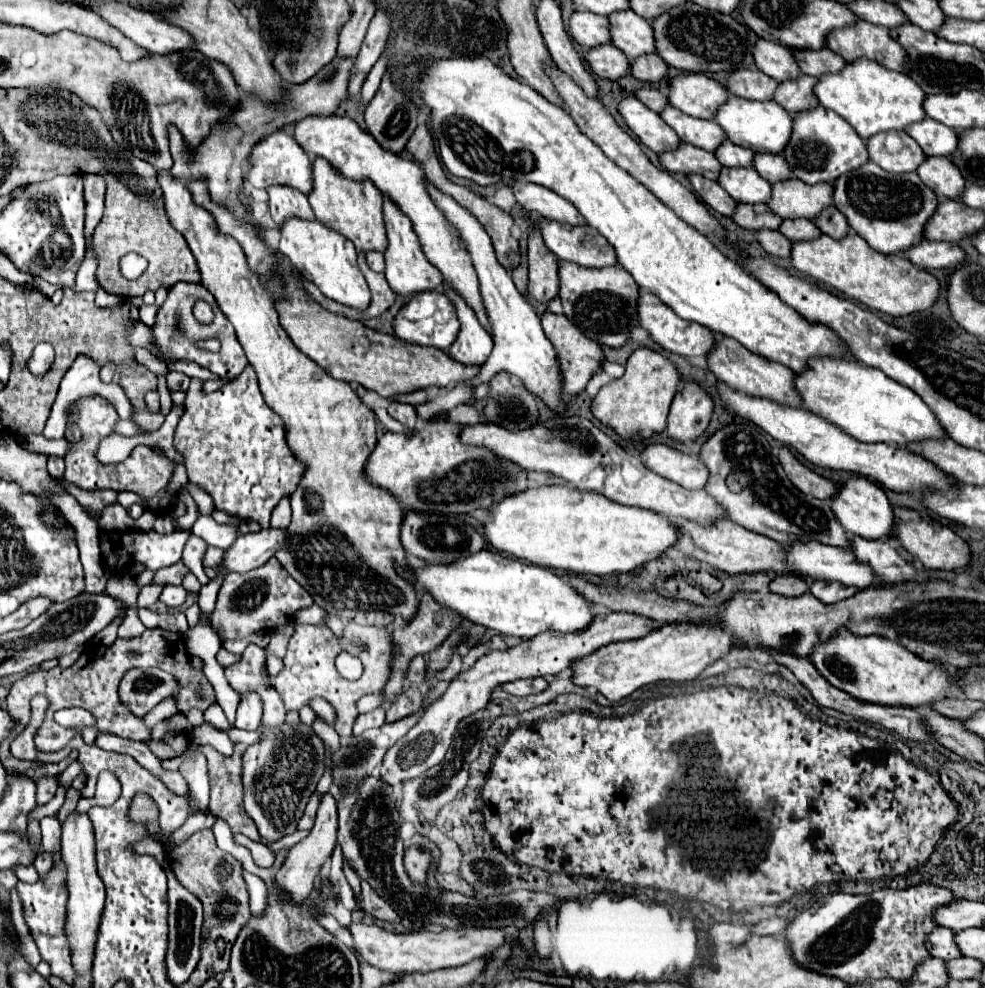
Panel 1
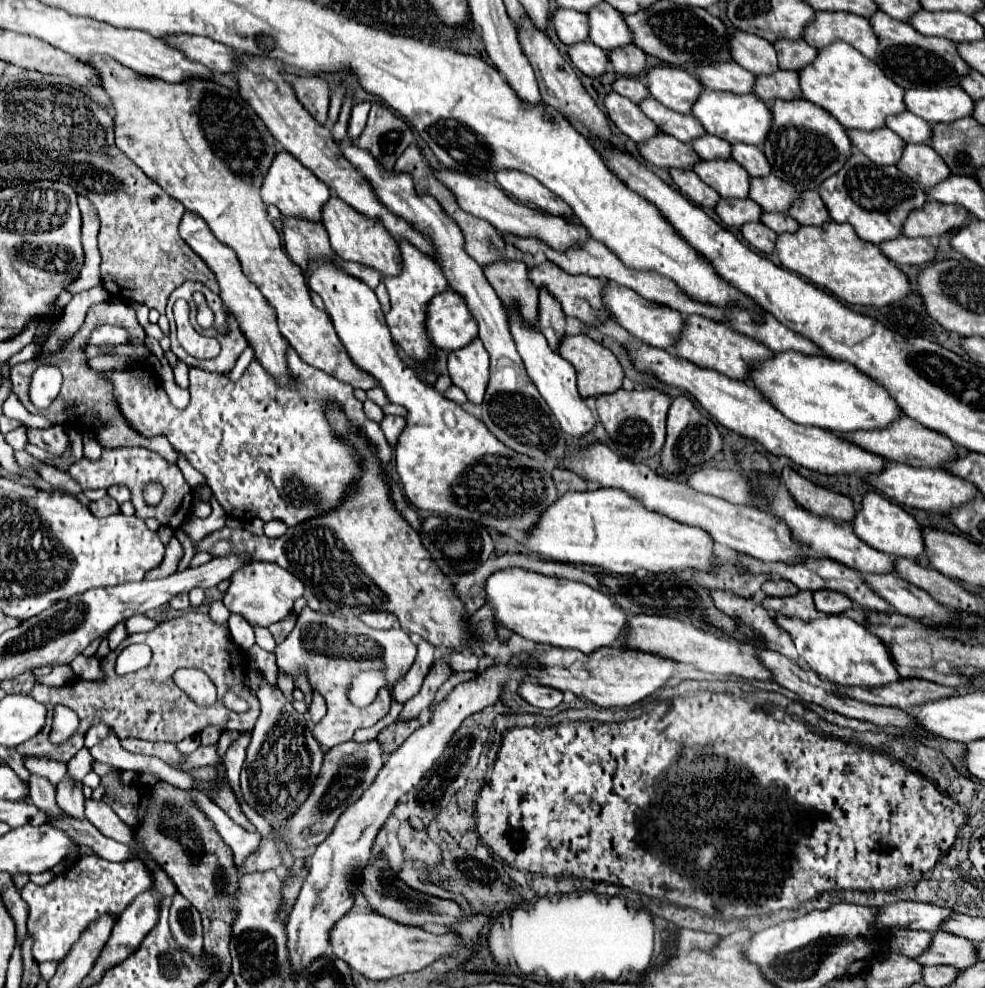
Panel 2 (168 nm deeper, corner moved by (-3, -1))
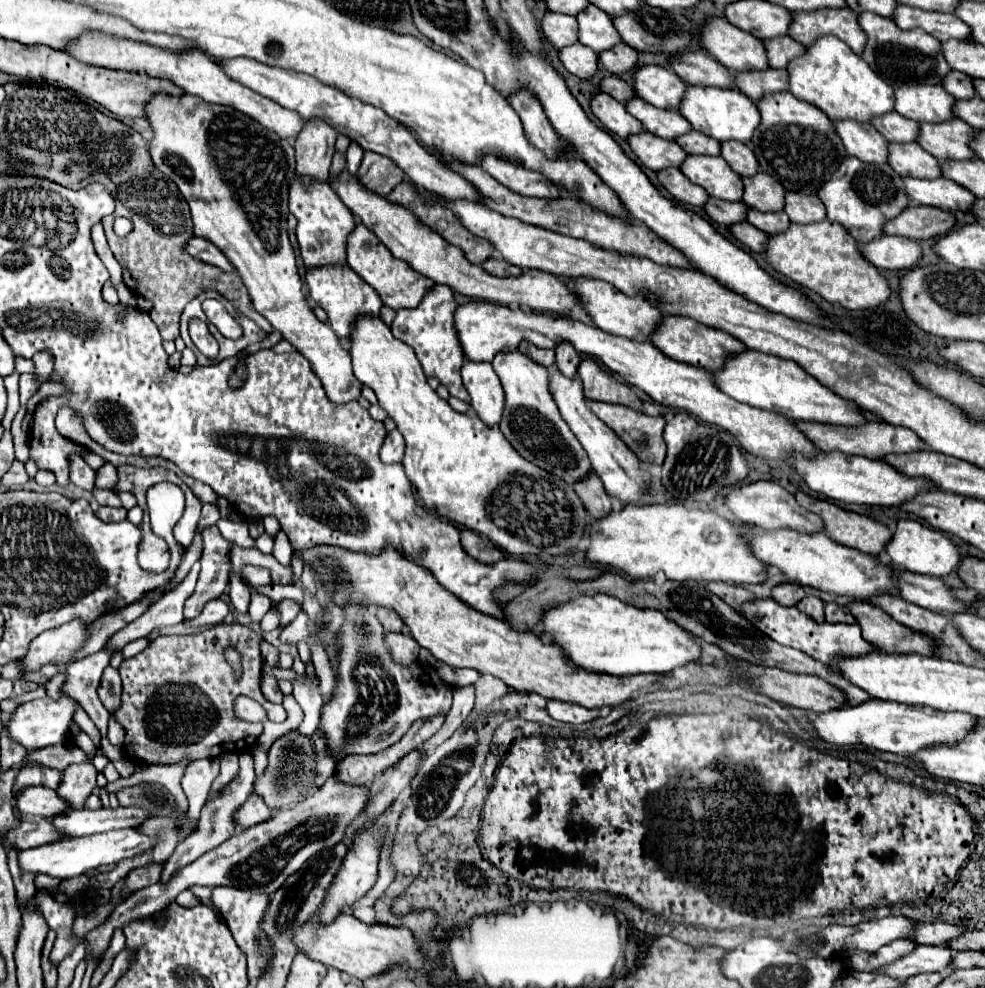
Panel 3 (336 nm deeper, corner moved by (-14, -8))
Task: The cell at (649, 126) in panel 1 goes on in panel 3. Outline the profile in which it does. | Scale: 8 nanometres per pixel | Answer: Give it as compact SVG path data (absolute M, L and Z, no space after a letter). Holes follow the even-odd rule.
M604 92L592 98L592 112L608 130L616 132L620 138L630 138L632 134L640 134L644 130L642 122L634 118L622 102Z

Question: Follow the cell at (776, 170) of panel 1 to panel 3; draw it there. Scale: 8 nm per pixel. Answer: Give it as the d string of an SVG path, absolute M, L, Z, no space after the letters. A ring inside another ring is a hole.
M736 140L722 142L722 158L742 176L754 176L758 172L758 160L752 148Z

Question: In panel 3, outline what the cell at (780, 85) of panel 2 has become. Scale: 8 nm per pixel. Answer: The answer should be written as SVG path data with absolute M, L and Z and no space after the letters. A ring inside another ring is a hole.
M768 68L764 72L736 72L736 88L758 102L766 94L774 92L786 92L788 90L788 72L786 70L774 70Z

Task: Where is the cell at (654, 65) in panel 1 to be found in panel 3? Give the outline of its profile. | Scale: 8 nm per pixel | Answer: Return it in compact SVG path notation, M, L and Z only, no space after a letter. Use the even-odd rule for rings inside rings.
M618 44L616 48L612 48L608 52L600 52L598 58L616 76L626 74L638 66L638 52L634 48L630 48L628 44Z

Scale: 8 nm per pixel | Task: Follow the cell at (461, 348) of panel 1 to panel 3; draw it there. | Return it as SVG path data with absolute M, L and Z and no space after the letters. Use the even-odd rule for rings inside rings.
M466 360L462 366L462 380L478 418L488 426L498 424L504 408L504 392L492 364L476 364L472 360Z

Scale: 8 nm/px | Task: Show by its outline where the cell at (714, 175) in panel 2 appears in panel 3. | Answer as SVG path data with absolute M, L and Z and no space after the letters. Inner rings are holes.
M688 156L680 170L712 198L740 202L744 196L742 176L730 168L730 164L720 156Z

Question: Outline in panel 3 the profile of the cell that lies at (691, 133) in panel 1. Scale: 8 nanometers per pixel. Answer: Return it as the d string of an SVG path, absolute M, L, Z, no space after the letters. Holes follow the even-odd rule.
M632 98L626 104L626 110L638 118L644 128L660 138L666 140L676 140L678 136L684 136L692 130L692 126L688 124L688 120L684 120L684 116L680 112L672 112L672 110L660 110L648 102L644 102L642 98Z

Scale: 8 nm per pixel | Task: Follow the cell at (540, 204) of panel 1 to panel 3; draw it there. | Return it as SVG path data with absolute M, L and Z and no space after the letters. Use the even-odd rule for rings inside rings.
M484 156L482 168L494 176L502 186L510 188L512 192L528 198L546 198L546 200L558 200L560 190L540 176L538 172L532 172L520 164L512 164L508 160L500 160L498 156Z

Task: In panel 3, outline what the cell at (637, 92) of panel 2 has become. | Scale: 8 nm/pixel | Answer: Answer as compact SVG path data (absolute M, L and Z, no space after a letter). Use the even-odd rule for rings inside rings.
M620 76L604 78L604 80L602 80L602 84L600 84L600 88L602 88L602 92L610 94L612 98L616 98L616 100L618 100L618 102L622 102L622 104L636 96L636 92L632 90L632 84L628 84L628 82L626 82L624 78L620 78Z

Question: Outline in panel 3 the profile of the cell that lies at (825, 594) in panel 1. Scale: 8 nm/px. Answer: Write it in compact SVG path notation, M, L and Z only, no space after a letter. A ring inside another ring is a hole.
M828 602L826 604L826 622L844 622L844 624L852 624L854 622L854 616L850 612L846 612L846 608L834 604L834 602Z

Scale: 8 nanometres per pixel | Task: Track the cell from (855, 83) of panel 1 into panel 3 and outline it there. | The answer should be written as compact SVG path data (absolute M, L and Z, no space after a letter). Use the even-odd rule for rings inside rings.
M822 36L816 40L816 44L806 46L806 54L796 58L790 66L790 92L820 108L828 114L832 122L838 120L860 120L860 122L872 122L874 118L880 118L894 110L894 88L888 86L872 68L860 60L858 54L848 48L842 40L836 40L832 36Z

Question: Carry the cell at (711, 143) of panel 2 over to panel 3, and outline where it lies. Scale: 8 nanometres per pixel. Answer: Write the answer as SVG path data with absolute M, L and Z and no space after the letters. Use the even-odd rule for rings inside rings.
M688 132L676 140L688 154L706 154L706 156L720 156L720 142L704 136L702 132Z

